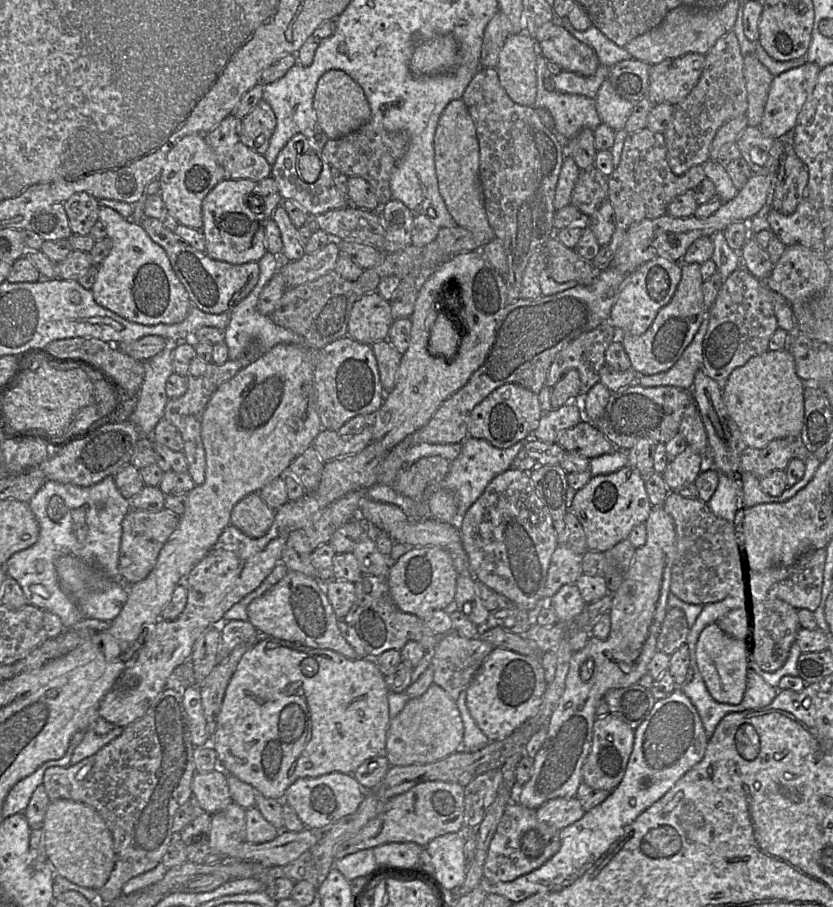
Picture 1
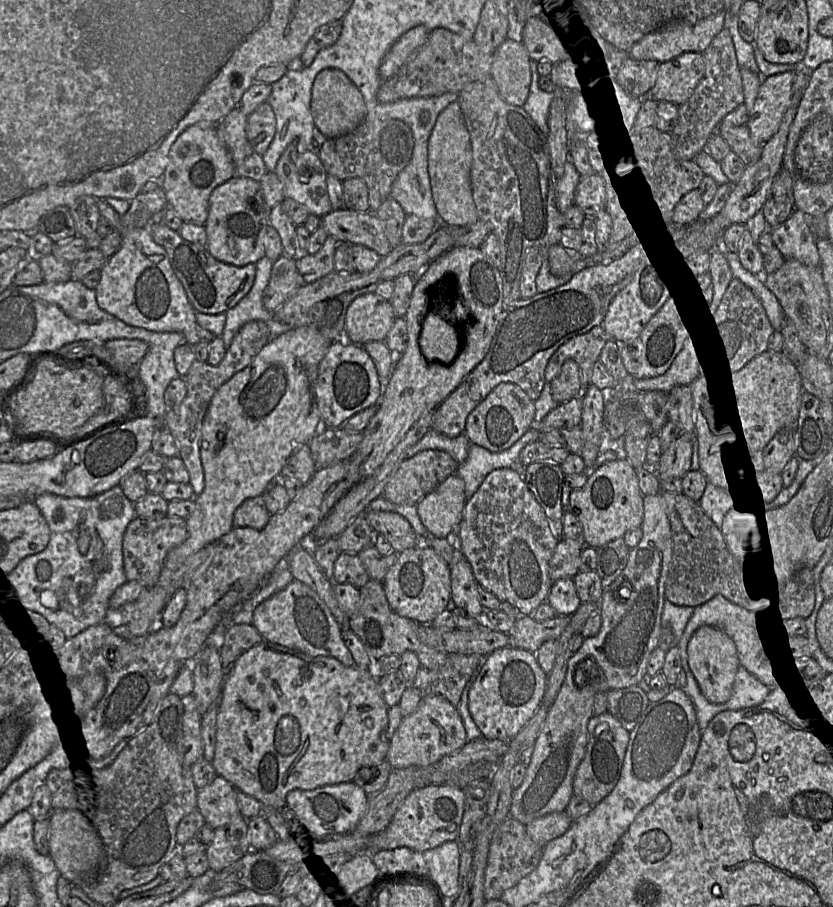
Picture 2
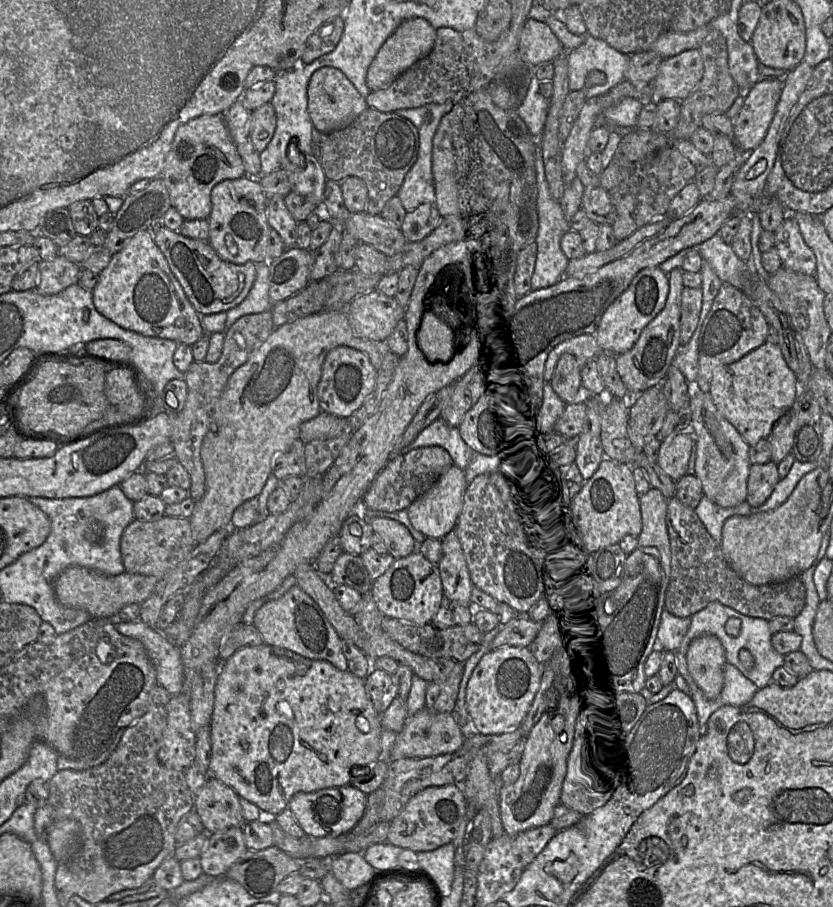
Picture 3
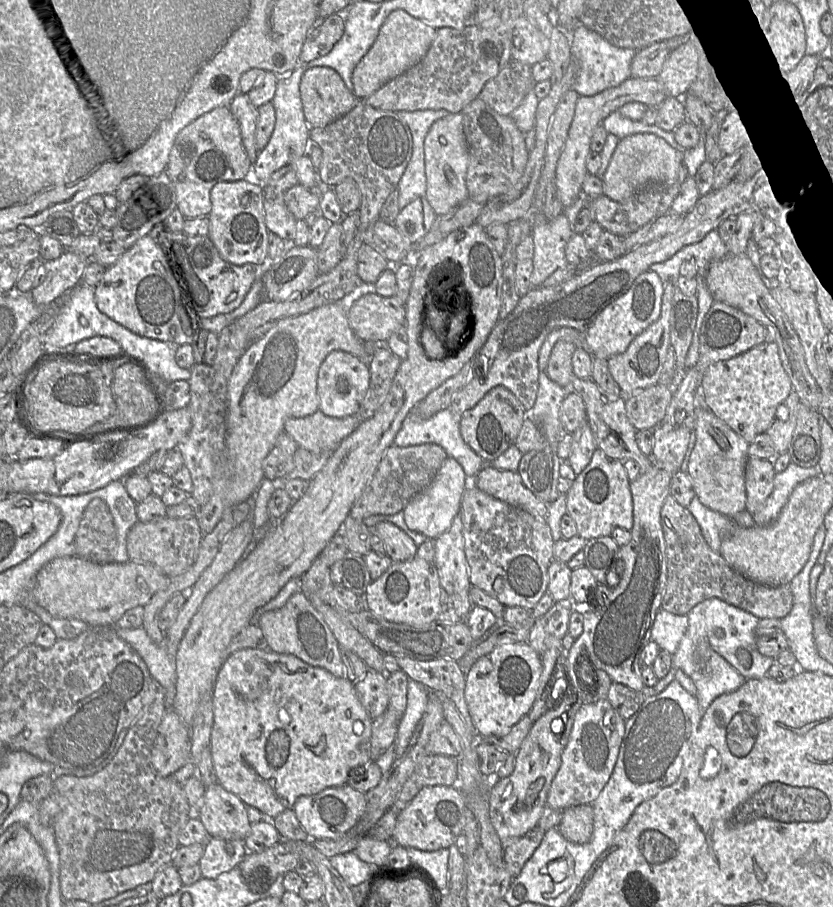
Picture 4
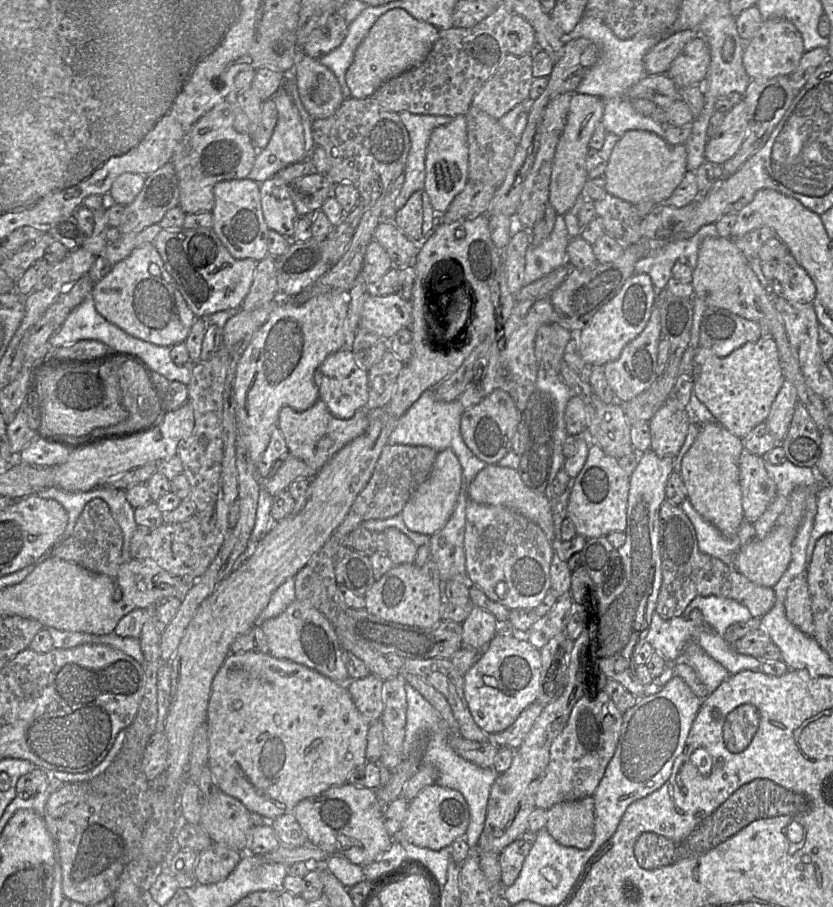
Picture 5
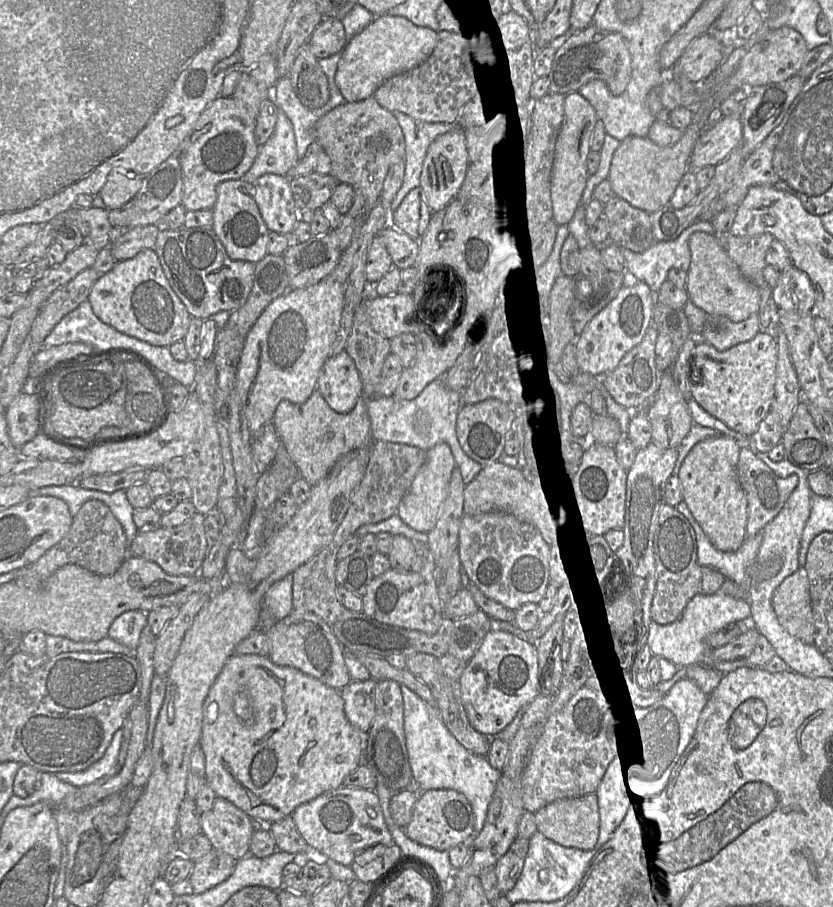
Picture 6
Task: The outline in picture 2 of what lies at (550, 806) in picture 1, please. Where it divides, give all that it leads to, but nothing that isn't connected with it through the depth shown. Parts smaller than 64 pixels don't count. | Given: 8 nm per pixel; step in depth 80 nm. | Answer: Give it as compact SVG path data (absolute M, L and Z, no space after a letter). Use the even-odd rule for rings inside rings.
M565 811L553 812L534 819L525 825L525 829L535 843L544 847L549 841L564 834L572 823Z

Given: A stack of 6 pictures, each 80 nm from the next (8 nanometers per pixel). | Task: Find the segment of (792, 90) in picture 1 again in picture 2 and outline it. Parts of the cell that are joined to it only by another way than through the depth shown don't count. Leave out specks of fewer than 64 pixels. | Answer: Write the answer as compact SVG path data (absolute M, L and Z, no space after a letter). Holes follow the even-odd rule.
M787 71L763 77L753 109L746 122L754 144L765 144L779 129L783 115L791 105L792 84L795 75L796 72Z

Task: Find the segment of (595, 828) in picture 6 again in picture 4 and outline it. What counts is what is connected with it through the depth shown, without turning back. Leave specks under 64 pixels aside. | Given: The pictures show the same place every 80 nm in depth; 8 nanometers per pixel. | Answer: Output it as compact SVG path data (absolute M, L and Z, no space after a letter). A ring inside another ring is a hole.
M584 804L562 810L562 818L557 830L572 843L587 843L593 833L592 805Z

